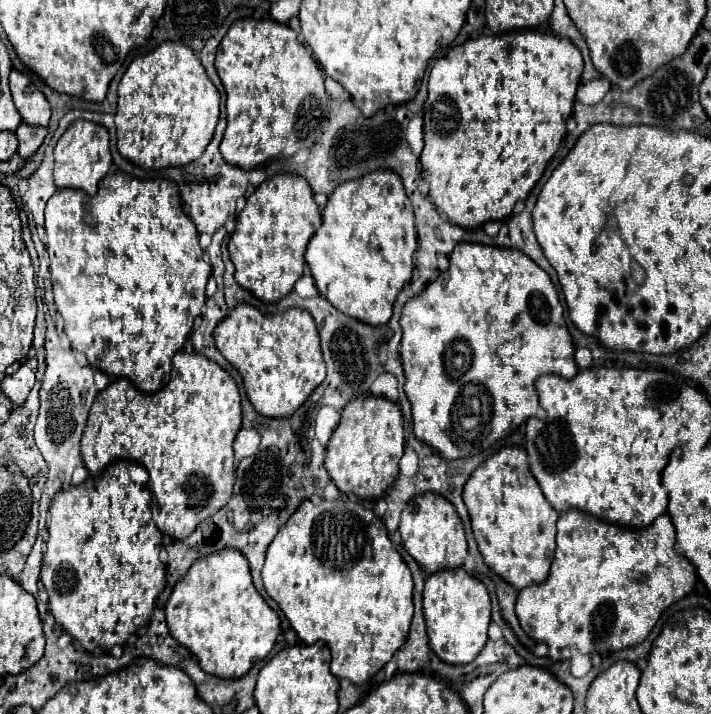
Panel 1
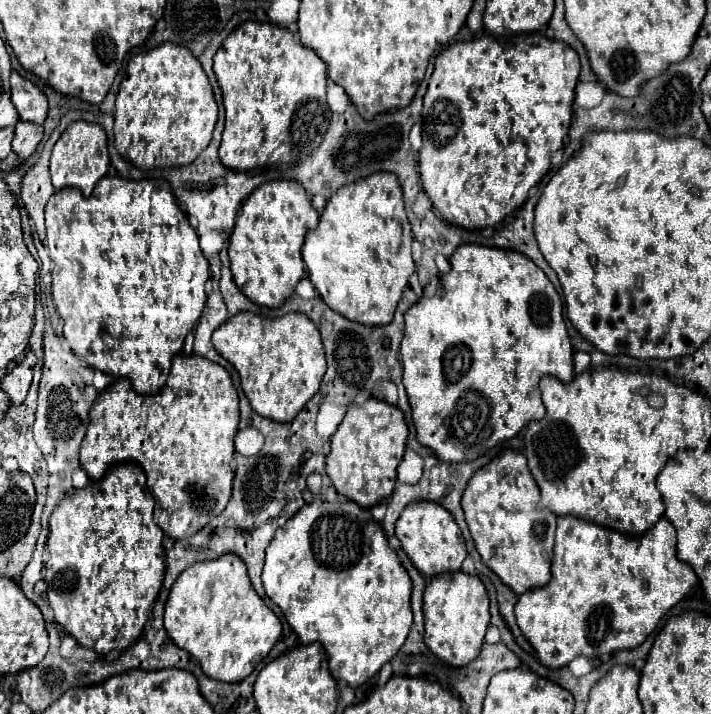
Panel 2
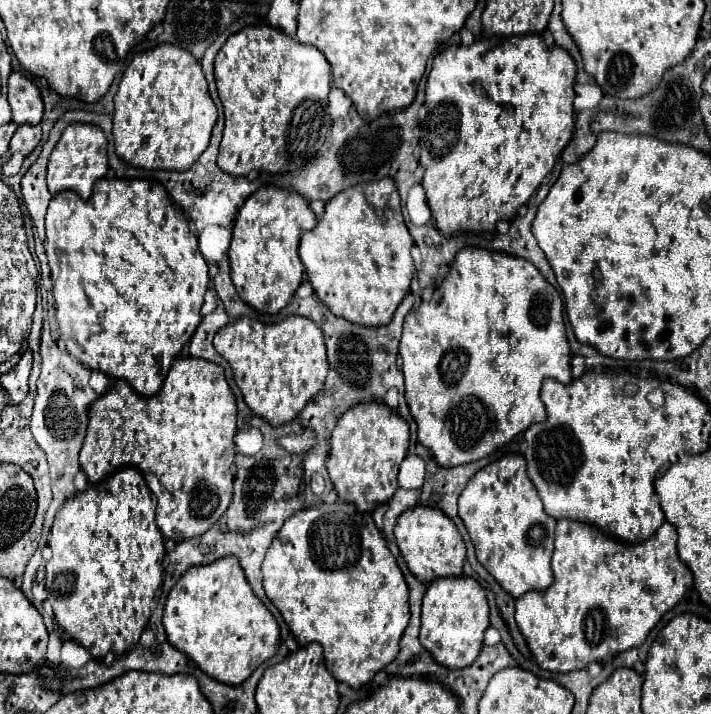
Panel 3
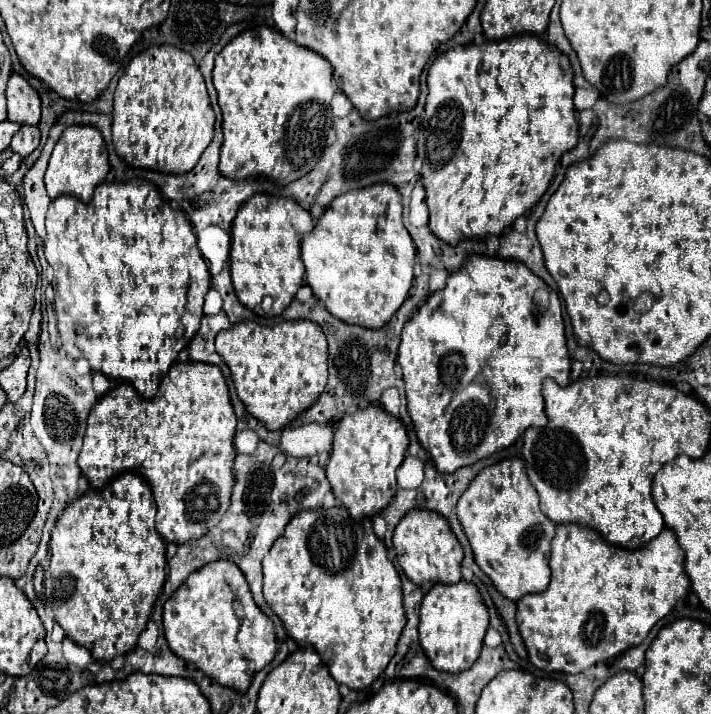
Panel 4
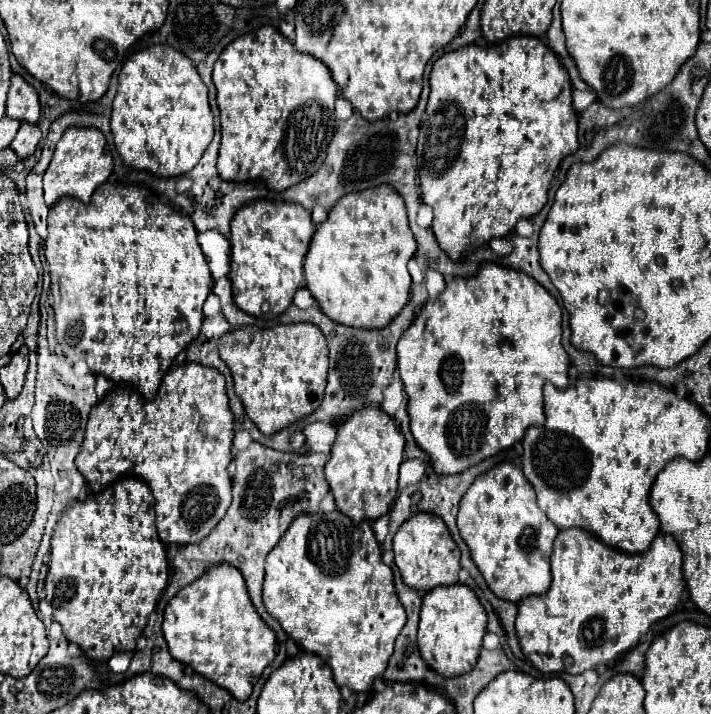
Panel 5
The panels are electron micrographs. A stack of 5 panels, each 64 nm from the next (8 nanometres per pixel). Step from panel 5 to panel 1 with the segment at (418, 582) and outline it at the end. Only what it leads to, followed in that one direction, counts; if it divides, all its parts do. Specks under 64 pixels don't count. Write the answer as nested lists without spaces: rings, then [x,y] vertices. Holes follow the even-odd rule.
[[[420,494],[410,500],[402,512],[402,520],[398,526],[402,534],[404,548],[408,554],[420,564],[420,568],[428,574],[444,568],[458,568],[466,558],[466,536],[462,522],[456,514],[456,508],[448,504],[448,500],[434,494]]]

